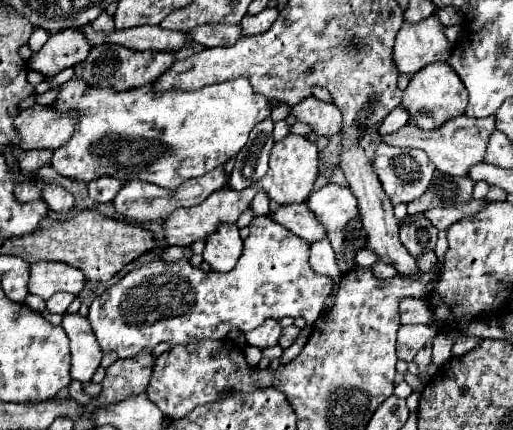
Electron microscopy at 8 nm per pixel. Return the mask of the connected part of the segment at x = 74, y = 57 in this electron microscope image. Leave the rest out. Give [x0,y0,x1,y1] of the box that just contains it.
[27,29,91,77]

